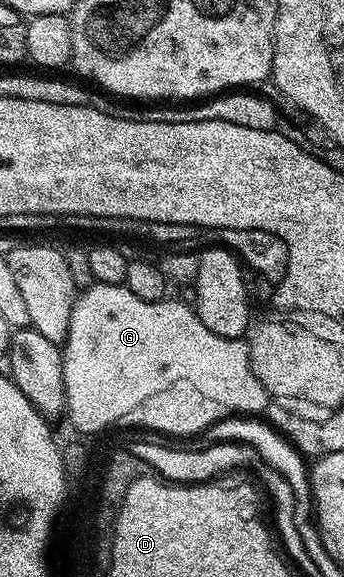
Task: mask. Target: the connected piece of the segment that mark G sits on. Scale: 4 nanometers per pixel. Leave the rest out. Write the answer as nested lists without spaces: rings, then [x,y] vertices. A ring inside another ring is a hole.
[[[97,284],[83,289],[76,297],[76,305],[72,307],[70,314],[70,330],[68,338],[62,345],[64,353],[64,383],[68,385],[68,394],[71,396],[72,416],[80,428],[100,428],[103,424],[110,424],[114,420],[122,422],[144,422],[150,424],[150,429],[157,434],[170,434],[175,438],[193,437],[203,433],[209,426],[220,420],[237,414],[260,414],[268,407],[270,395],[262,382],[255,376],[251,368],[251,354],[249,345],[243,339],[231,340],[214,334],[214,330],[206,330],[198,318],[195,307],[191,303],[183,304],[180,300],[165,298],[146,302],[138,298],[138,294],[130,294],[130,290],[123,284]]]

